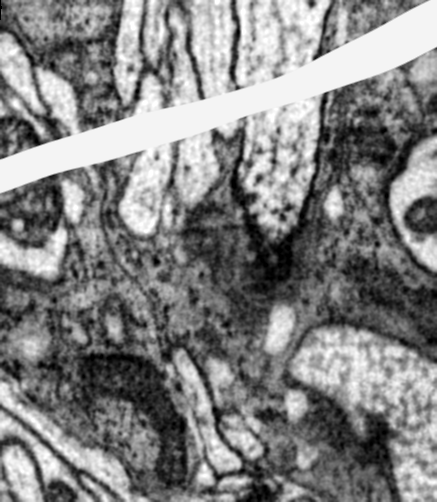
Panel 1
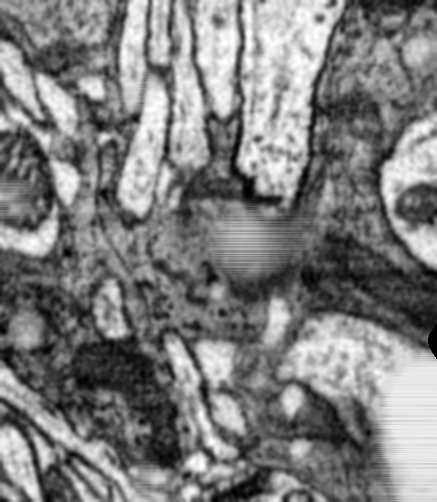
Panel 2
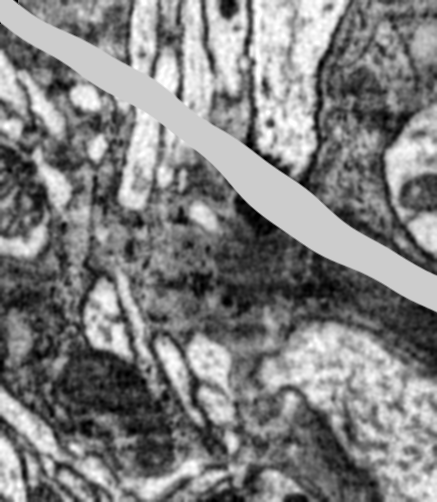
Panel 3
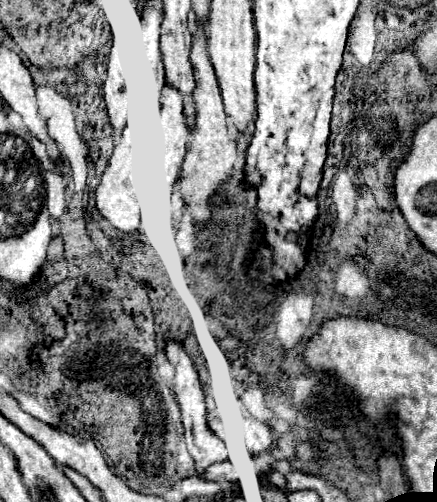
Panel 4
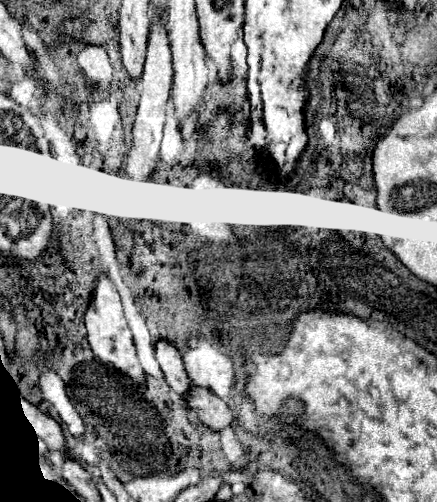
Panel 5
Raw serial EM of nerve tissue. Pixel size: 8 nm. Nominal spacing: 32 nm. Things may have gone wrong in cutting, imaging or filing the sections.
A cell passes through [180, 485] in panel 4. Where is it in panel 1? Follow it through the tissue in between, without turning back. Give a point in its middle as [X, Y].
[227, 499]

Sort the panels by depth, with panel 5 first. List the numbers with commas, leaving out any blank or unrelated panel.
5, 3, 2, 1, 4

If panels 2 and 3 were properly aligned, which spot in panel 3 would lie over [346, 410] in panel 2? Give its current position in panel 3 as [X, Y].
[340, 418]

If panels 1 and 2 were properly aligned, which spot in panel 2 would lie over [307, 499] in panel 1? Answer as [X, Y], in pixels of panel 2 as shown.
[304, 491]

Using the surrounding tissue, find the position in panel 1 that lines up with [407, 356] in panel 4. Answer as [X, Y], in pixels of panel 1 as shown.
[397, 368]

